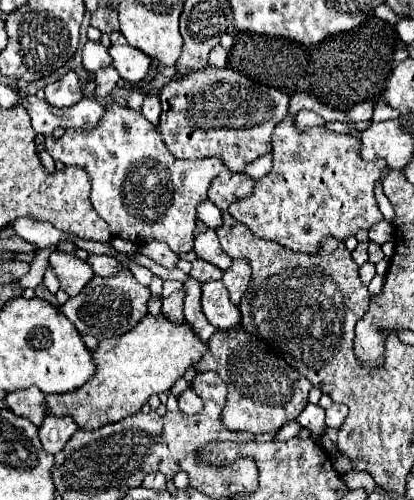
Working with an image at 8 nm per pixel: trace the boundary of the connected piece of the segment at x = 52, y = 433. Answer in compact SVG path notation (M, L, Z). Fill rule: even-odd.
M44 418L44 422L38 428L38 438L42 442L44 452L56 454L58 450L64 448L66 440L76 432L78 428L70 418Z

